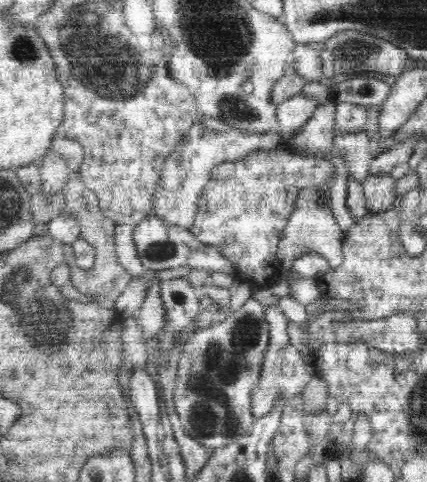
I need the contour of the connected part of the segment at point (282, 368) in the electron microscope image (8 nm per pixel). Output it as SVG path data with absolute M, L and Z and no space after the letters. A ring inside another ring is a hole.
M270 305L265 309L266 322L270 326L270 345L266 349L264 361L262 362L260 381L251 394L251 412L256 420L264 417L274 407L278 398L286 399L301 395L306 385L318 375L314 366L309 366L303 356L290 344L288 338L289 320L278 305Z

